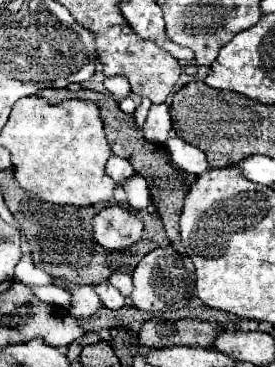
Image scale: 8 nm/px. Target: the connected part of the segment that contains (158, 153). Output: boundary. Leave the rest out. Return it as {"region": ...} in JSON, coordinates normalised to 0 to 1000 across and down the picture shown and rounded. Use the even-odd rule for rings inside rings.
{"region":[[[167,240],[145,262],[175,267],[189,283],[211,283],[240,267],[305,267],[305,272],[335,272],[356,283],[364,294],[364,316],[378,327],[378,354],[385,354],[385,371],[393,371],[393,387],[400,387],[400,403],[422,425],[451,425],[458,436],[480,441],[487,463],[502,474],[516,474],[531,490],[538,490],[538,507],[545,507],[545,523],[553,523],[553,550],[589,594],[589,610],[604,621],[604,643],[611,654],[625,659],[625,676],[647,687],[647,692],[669,692],[669,676],[655,665],[655,627],[647,627],[647,594],[662,583],[662,567],[669,567],[669,545],[691,523],[691,507],[713,496],[720,480],[698,480],[698,474],[676,474],[669,463],[647,463],[647,452],[633,452],[633,441],[618,441],[618,425],[604,420],[596,398],[582,392],[553,392],[553,387],[531,387],[516,376],[516,354],[495,343],[487,322],[458,305],[436,300],[429,278],[400,262],[378,262],[349,245],[255,245],[255,240]]]}

